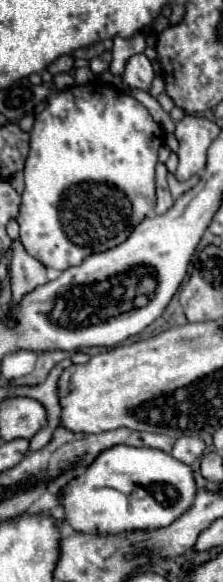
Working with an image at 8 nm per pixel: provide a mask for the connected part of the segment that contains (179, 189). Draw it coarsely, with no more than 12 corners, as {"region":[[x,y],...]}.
{"region":[[169,177],[169,189],[173,199],[181,197],[191,189],[199,177],[177,181]]}

